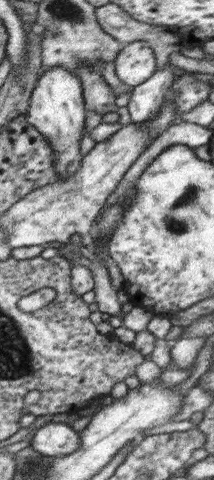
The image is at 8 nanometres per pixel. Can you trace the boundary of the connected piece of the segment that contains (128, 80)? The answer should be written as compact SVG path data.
M146 41L123 45L115 58L115 72L124 87L133 88L146 82L156 71L154 51Z

